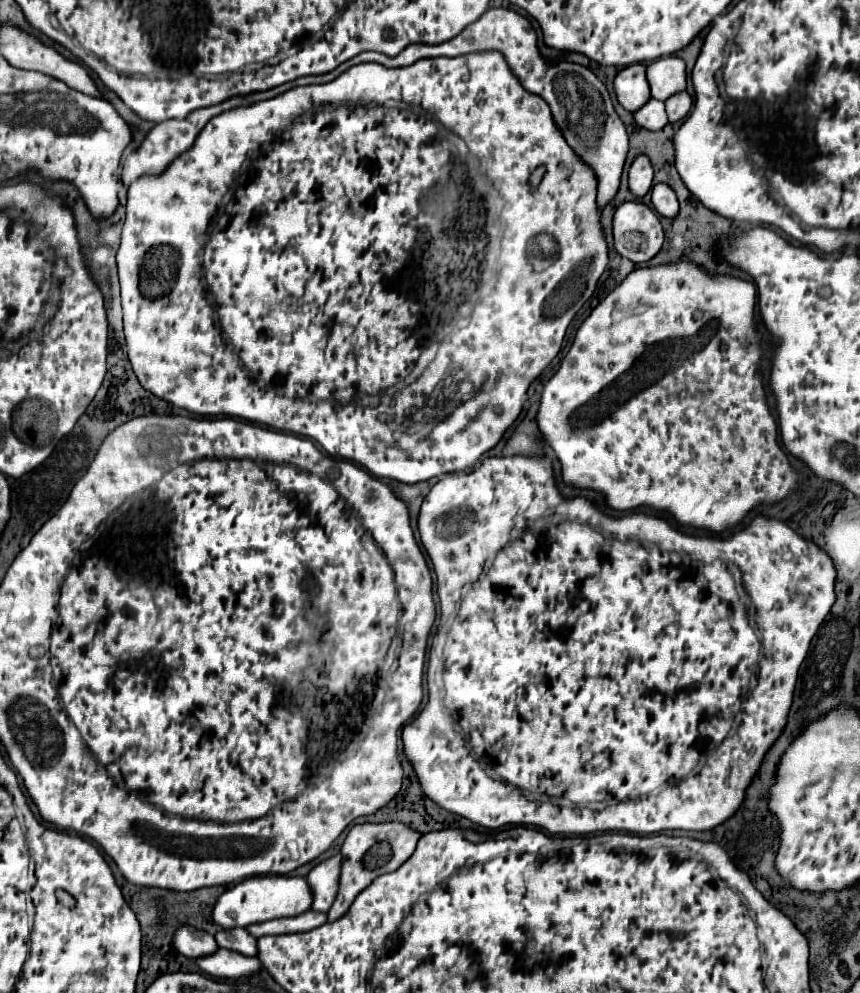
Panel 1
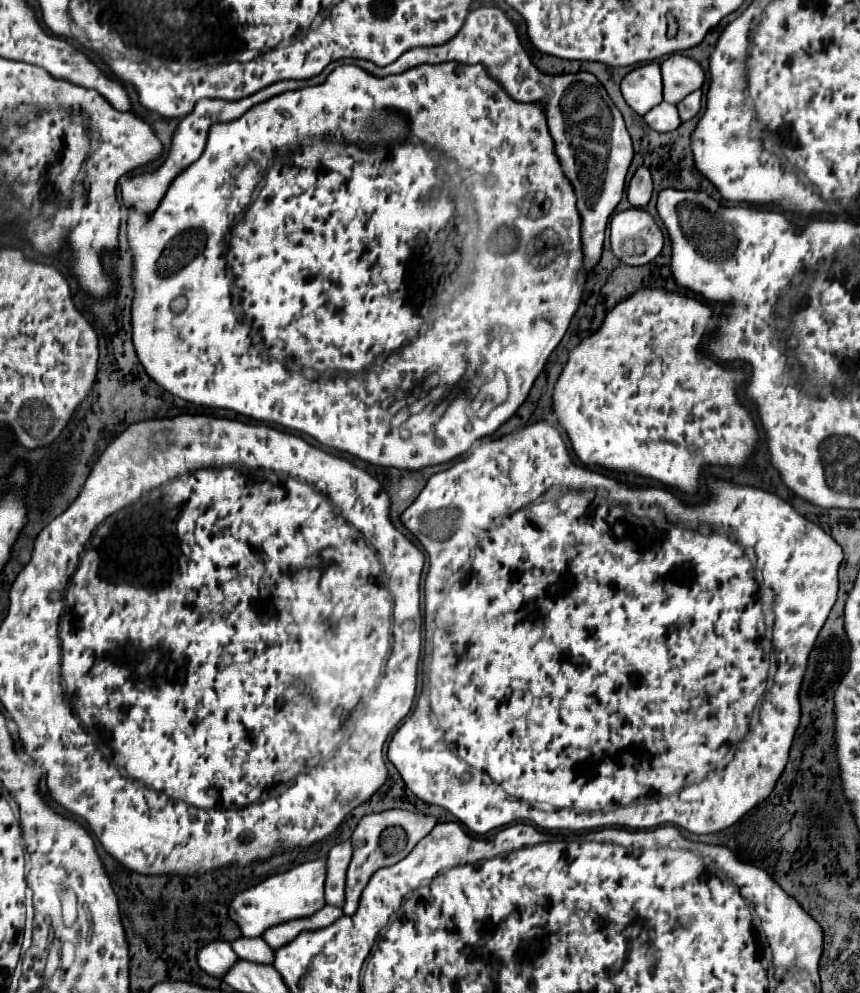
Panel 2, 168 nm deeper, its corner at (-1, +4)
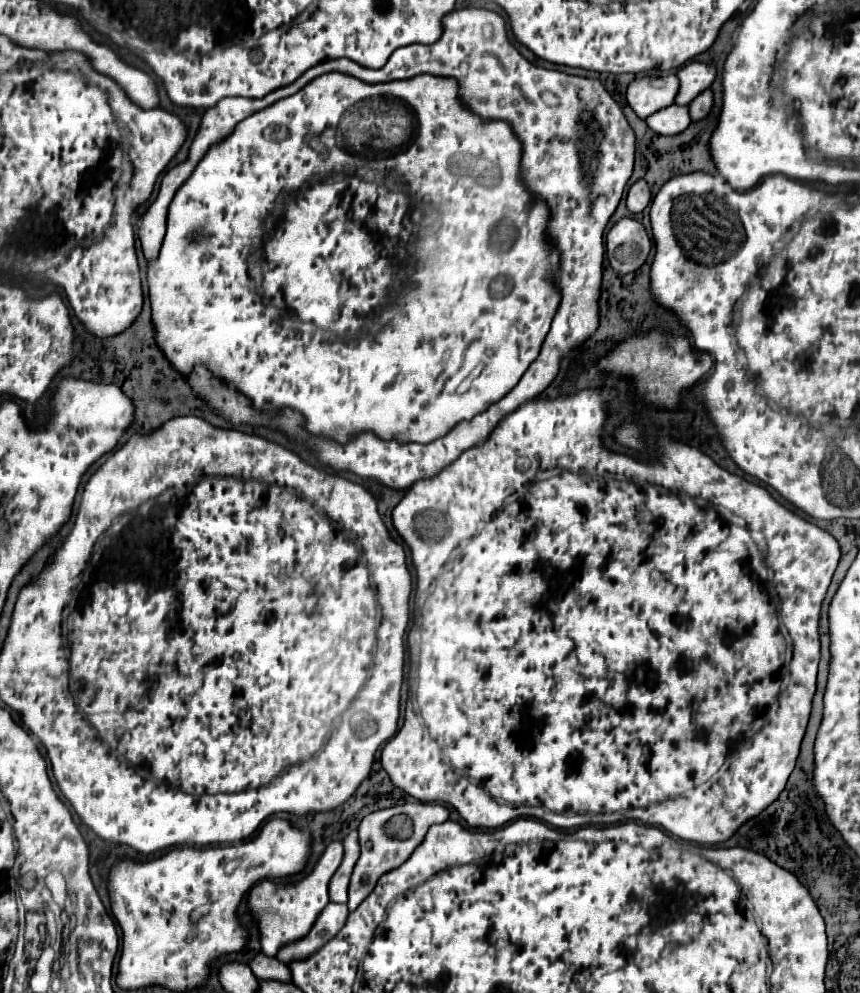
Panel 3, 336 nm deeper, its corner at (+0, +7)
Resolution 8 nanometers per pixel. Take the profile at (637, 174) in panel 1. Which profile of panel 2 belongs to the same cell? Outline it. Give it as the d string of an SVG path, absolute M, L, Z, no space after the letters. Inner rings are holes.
M639 167L633 175L633 179L629 181L627 187L627 199L633 207L645 207L651 199L651 191L653 191L653 183L651 183L651 173L647 167Z

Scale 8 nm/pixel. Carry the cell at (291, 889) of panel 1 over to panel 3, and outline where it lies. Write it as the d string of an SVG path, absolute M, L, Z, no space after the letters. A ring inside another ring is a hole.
M334 840L334 842L328 844L326 852L322 854L318 864L314 866L314 872L310 872L300 882L296 882L296 884L274 884L274 882L264 880L264 882L260 882L258 886L252 888L248 904L250 904L250 908L256 916L256 922L258 922L258 928L260 928L260 944L262 944L262 952L266 956L276 958L278 950L282 946L286 946L286 942L292 942L292 938L302 938L302 934L306 934L306 930L310 930L310 926L314 924L314 918L318 918L318 914L330 902L328 882L334 876L334 872L338 870L342 858L344 858L344 846L342 846L340 840Z

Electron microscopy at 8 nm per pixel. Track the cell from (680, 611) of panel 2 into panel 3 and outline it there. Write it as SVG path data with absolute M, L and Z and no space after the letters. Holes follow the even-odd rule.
M602 386L602 388L586 388L586 390L580 390L576 394L568 394L568 396L560 396L560 398L554 398L554 400L544 400L544 398L538 398L538 400L530 400L526 404L522 404L516 412L512 412L494 432L492 436L480 444L480 446L474 446L470 450L466 450L456 462L452 462L450 466L446 466L436 478L428 478L428 480L420 480L416 482L412 488L408 488L408 492L404 494L404 498L398 502L398 506L394 508L392 512L392 524L396 528L396 532L400 534L400 538L408 544L410 548L410 554L412 554L412 564L416 568L416 588L414 598L414 616L412 626L407 634L407 649L409 653L409 664L420 664L418 666L418 675L411 673L408 676L409 692L408 699L405 709L404 724L402 728L396 732L394 738L390 738L386 742L386 746L382 748L382 756L380 756L380 762L382 762L382 768L388 772L390 780L394 786L398 786L402 792L406 792L408 796L420 800L420 802L440 802L440 804L450 804L452 808L456 808L460 812L460 816L472 826L472 828L498 828L506 822L512 822L520 816L538 816L538 818L548 818L550 823L540 820L550 826L556 826L556 828L579 828L588 826L588 824L616 824L625 821L638 820L638 822L646 822L648 826L658 826L672 837L681 840L690 840L698 844L720 844L724 840L728 840L736 830L738 826L742 826L742 822L754 818L754 814L760 814L766 806L770 806L770 802L774 802L778 798L778 794L784 790L786 786L786 780L790 776L790 772L794 770L794 764L796 764L796 758L798 758L798 752L800 752L800 742L804 738L804 732L806 732L806 724L808 724L808 716L810 716L810 706L812 706L812 696L814 696L814 690L816 690L816 670L818 670L818 658L820 658L820 640L818 640L818 622L820 622L820 606L822 606L822 600L824 600L824 594L830 586L830 580L832 580L832 574L838 566L838 560L840 560L840 546L836 542L836 538L832 538L826 530L814 526L812 522L806 522L804 518L796 516L794 512L786 510L782 504L778 504L770 494L768 490L764 490L762 486L756 486L740 476L734 476L730 472L726 472L724 468L720 468L712 458L708 458L706 454L702 454L698 448L694 446L688 446L688 444L682 444L682 442L676 442L672 440L668 434L664 432L658 432L656 436L656 458L654 462L640 462L628 454L616 454L616 452L610 452L608 448L602 446L602 430L604 430L604 422L606 422L606 406L608 402L614 400L614 394L608 386ZM516 458L528 458L530 460L530 468L526 472L520 472L518 470L518 460ZM536 468L542 468L542 470L550 470L550 468L560 468L562 470L560 474L548 478L548 480L532 480L536 472ZM526 478L528 478L528 504L526 504L526 498L524 498L524 492L526 492ZM694 498L702 498L706 500L708 504L718 504L722 508L726 508L726 520L720 518L718 510L712 510L712 508L700 508ZM749 530L762 530L764 538L768 540L768 544L772 544L772 570L774 570L774 586L779 586L780 594L780 619L782 623L790 630L790 636L796 636L796 652L794 652L794 658L792 658L792 664L790 664L790 684L786 690L782 690L782 678L780 678L780 670L784 666L784 654L786 654L786 644L784 644L784 638L780 636L780 628L778 628L778 612L776 608L770 604L770 596L768 596L768 582L760 582L760 560L762 560L761 550L759 550L756 542L752 540L752 536ZM778 696L780 696L780 710L776 712L776 716L770 720L770 722L764 722L764 714L768 712L768 708L772 704L778 702Z

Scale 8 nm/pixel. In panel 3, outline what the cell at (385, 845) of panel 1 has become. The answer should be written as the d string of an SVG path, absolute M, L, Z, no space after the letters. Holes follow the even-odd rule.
M400 804L368 814L358 828L362 856L354 868L350 890L348 890L350 912L354 912L358 904L376 888L376 882L380 880L382 874L402 866L412 856L412 852L420 846L432 824L442 824L448 820L448 816L450 810L442 804Z

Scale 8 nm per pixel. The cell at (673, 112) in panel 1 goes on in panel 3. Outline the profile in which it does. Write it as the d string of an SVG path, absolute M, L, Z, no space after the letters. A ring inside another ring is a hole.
M704 90L704 92L702 92L698 98L694 98L692 104L690 104L690 116L692 116L692 120L702 120L702 118L706 118L706 116L710 114L712 106L714 106L714 94L712 94L712 90Z

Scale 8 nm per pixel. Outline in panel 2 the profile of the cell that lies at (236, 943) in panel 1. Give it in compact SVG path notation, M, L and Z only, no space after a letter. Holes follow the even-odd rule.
M239 937L231 943L233 951L237 953L237 957L245 959L245 961L257 961L257 963L273 963L273 949L261 939L249 939L249 937Z

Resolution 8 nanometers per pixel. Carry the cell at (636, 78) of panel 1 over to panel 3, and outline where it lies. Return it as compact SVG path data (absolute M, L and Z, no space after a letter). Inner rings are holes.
M666 74L666 76L646 76L638 78L628 86L626 98L630 108L646 120L650 114L672 106L674 98L678 94L678 76Z

